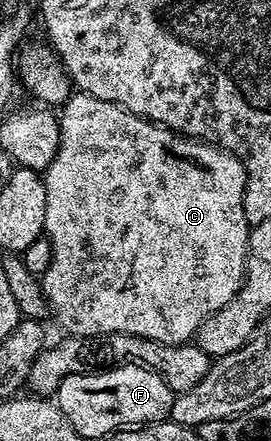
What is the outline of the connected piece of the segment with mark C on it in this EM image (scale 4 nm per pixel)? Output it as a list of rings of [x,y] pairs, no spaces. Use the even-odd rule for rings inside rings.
[[[75,90],[61,104],[58,115],[60,125],[60,149],[52,165],[44,173],[46,204],[44,205],[44,235],[50,241],[52,257],[48,269],[40,276],[42,295],[50,306],[50,315],[66,330],[70,337],[96,339],[100,335],[135,335],[164,345],[180,345],[191,342],[197,336],[200,325],[212,313],[224,309],[228,301],[238,296],[238,290],[246,282],[246,254],[250,248],[251,223],[244,217],[244,189],[246,170],[235,155],[222,151],[213,143],[188,139],[169,131],[160,123],[126,111],[117,103],[100,101],[88,93]]]

